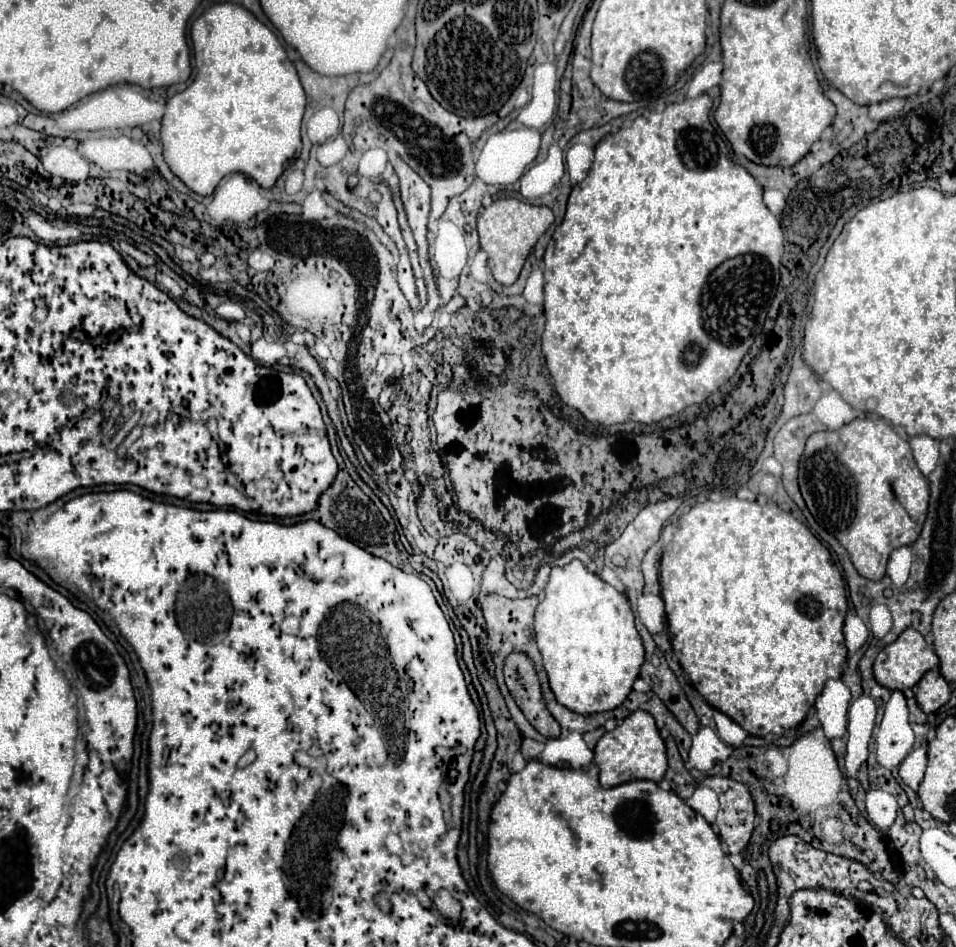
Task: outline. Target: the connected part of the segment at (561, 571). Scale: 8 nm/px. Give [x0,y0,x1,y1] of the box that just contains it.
[535,560,643,714]

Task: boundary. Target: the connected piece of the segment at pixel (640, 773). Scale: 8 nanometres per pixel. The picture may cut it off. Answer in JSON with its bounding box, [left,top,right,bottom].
[595,710,667,788]

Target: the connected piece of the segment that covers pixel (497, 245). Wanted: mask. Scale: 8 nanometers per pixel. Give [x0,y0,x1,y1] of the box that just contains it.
[477,198,553,286]

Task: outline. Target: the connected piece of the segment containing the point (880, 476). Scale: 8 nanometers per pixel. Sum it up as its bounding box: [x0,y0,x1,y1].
[799,418,929,580]

